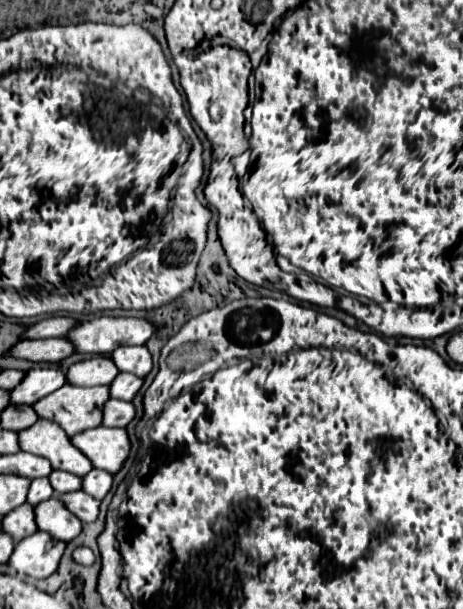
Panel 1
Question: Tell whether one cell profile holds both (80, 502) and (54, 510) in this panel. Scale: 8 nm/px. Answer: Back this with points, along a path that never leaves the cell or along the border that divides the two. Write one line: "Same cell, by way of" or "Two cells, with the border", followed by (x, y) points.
Two cells, with the border (56, 495), (61, 502), (64, 502), (65, 508), (68, 508), (69, 512), (80, 518), (83, 523)

